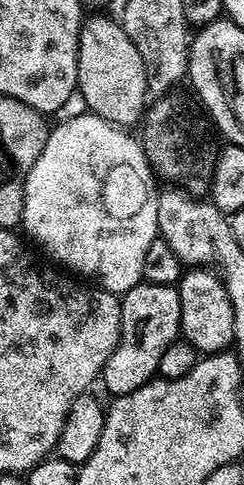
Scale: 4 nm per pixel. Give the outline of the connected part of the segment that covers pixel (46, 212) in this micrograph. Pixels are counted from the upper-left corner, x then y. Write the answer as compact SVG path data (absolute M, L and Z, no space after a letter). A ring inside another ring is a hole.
M80 112L52 125L45 148L41 156L37 156L23 185L21 223L22 229L27 229L26 237L31 237L52 258L52 263L60 262L55 264L68 266L63 268L72 275L82 276L120 296L143 281L145 252L149 252L159 238L157 204L160 191L155 190L157 179L151 172L140 139L130 138L127 134L130 133L126 129L101 120L90 112Z

